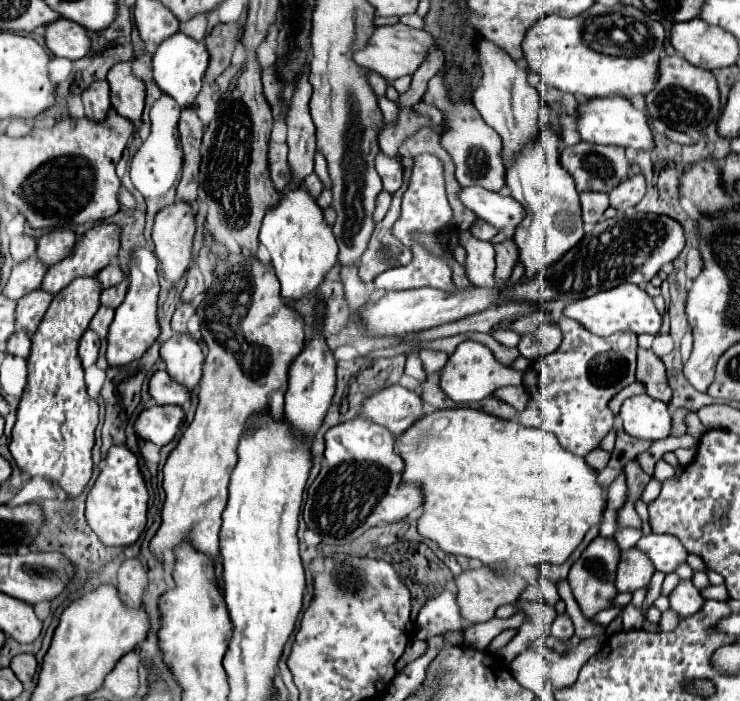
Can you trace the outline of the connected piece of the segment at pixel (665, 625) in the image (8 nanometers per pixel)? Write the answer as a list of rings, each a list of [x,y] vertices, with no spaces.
[[[672,609],[670,611],[664,611],[662,613],[662,619],[660,619],[660,633],[668,633],[676,625],[678,625],[678,617],[672,617]]]

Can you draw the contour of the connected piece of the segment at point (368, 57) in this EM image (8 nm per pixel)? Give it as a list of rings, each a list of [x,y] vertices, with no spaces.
[[[402,23],[386,25],[386,27],[378,27],[370,37],[368,45],[354,53],[354,61],[362,67],[368,67],[370,71],[376,71],[384,79],[394,81],[404,75],[412,75],[426,61],[432,45],[434,45],[434,37],[424,29],[412,29]]]

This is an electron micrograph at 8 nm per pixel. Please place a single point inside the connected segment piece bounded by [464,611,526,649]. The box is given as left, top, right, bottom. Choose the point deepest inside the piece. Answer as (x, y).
(479, 636)

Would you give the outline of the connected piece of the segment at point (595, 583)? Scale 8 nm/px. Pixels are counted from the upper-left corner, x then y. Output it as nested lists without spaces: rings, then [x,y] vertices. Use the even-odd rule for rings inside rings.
[[[596,537],[580,555],[580,559],[572,565],[570,573],[568,573],[568,581],[572,587],[572,593],[584,613],[586,619],[594,617],[598,611],[608,609],[614,595],[618,593],[614,587],[614,579],[616,579],[616,567],[620,561],[620,547],[616,545],[614,537]]]

